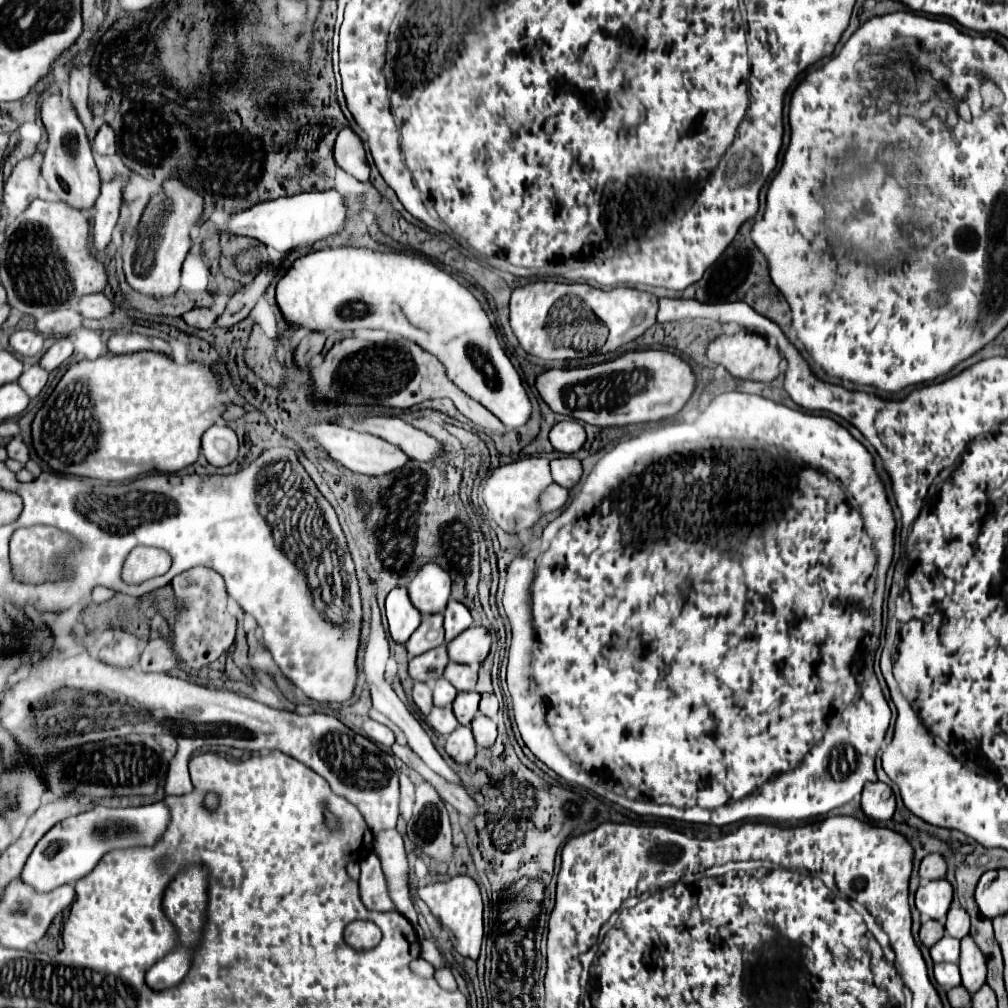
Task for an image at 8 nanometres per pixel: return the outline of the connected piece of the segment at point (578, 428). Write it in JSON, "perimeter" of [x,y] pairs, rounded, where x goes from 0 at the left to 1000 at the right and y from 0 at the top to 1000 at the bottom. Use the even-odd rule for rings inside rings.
{"perimeter":[[[558,418],[548,424],[546,438],[556,449],[571,449],[581,438],[581,428],[573,418]]]}

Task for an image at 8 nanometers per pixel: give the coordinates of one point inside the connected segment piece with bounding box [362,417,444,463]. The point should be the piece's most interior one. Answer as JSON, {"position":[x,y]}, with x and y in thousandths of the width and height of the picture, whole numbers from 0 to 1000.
{"position":[417,442]}

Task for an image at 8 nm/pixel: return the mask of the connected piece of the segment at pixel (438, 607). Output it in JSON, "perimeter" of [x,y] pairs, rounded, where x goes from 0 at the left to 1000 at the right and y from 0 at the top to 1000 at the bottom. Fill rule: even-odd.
{"perimeter":[[[423,559],[405,580],[405,588],[417,608],[437,608],[446,592],[446,570],[437,561]]]}

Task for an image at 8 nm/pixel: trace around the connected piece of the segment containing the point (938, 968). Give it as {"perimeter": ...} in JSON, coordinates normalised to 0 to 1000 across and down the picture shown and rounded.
{"perimeter":[[[929,955],[927,957],[927,969],[935,979],[948,979],[954,975],[948,955]]]}

